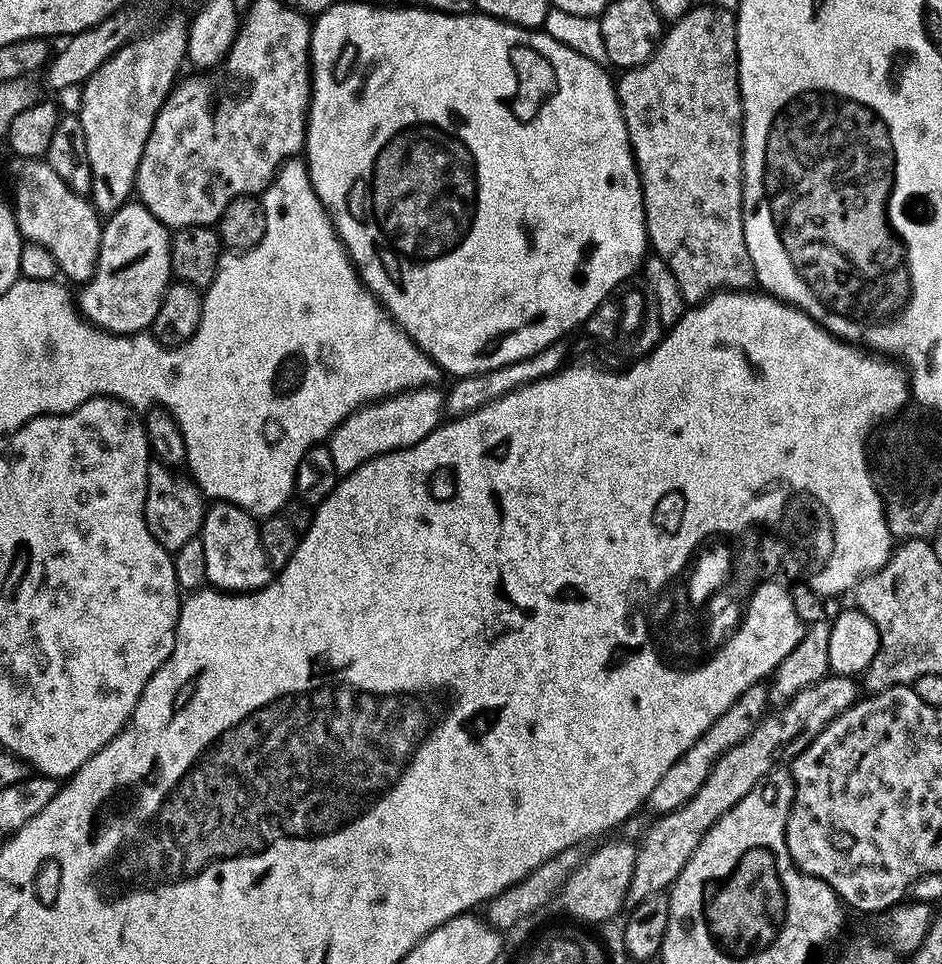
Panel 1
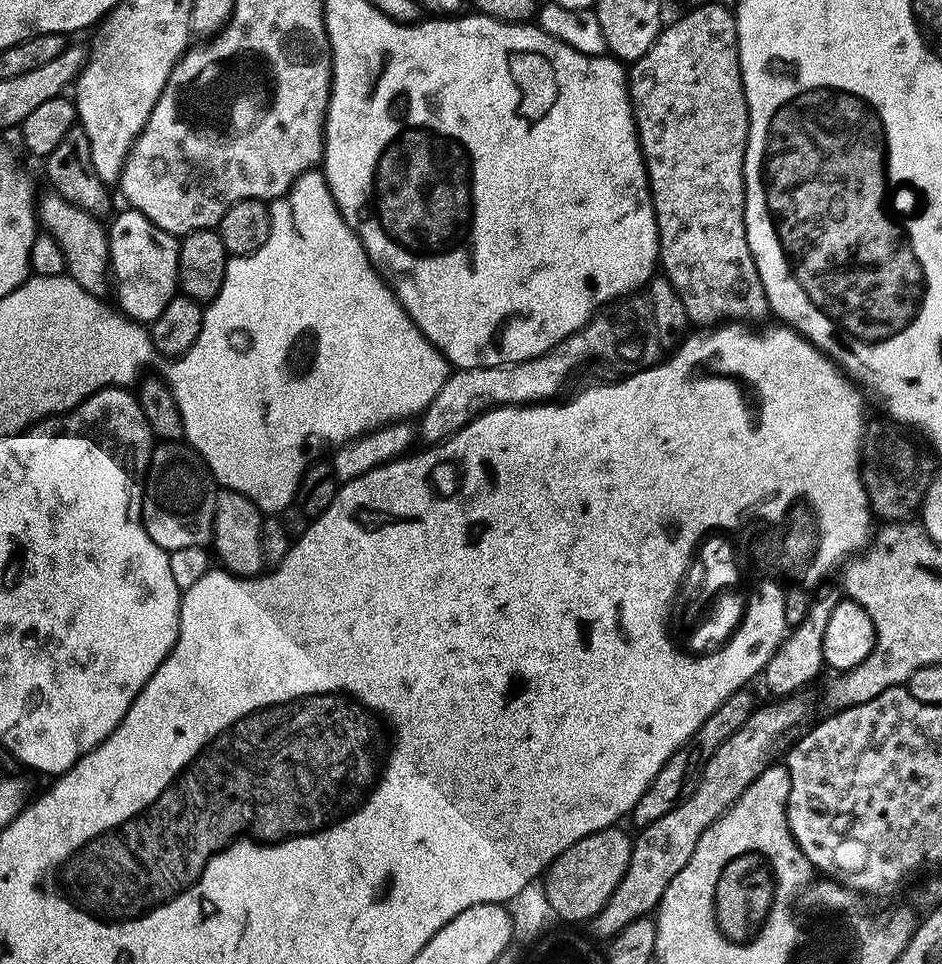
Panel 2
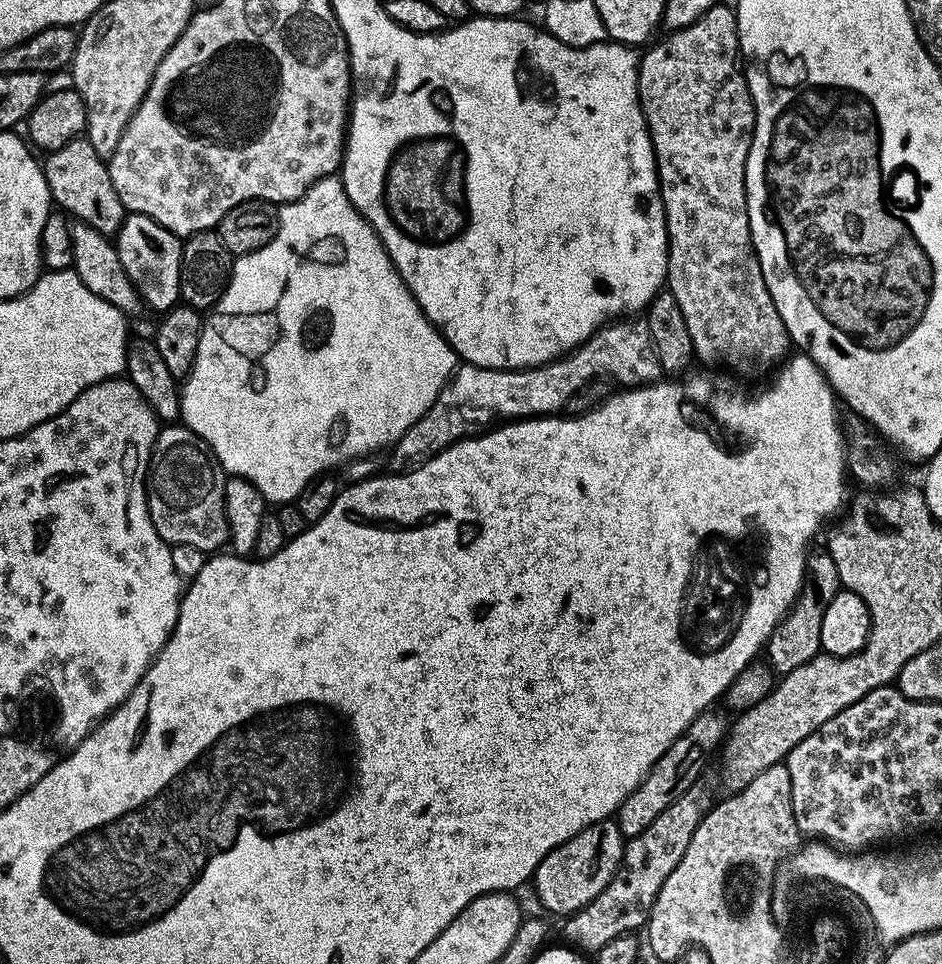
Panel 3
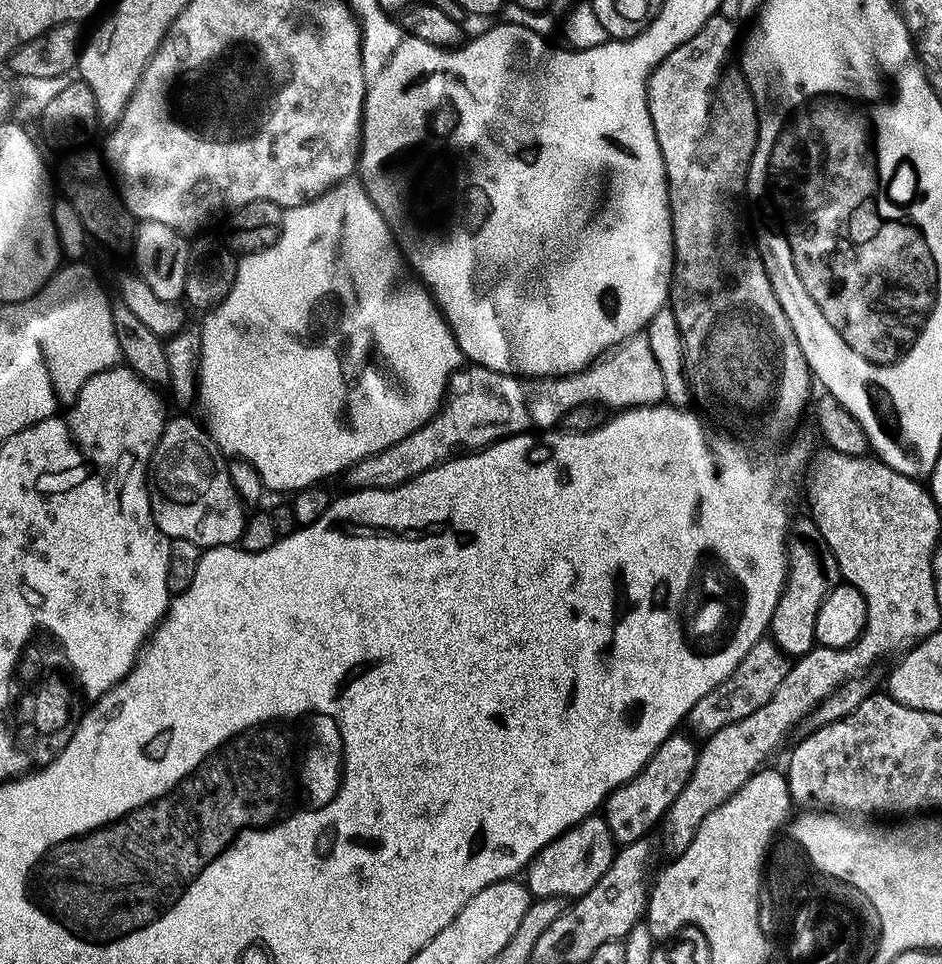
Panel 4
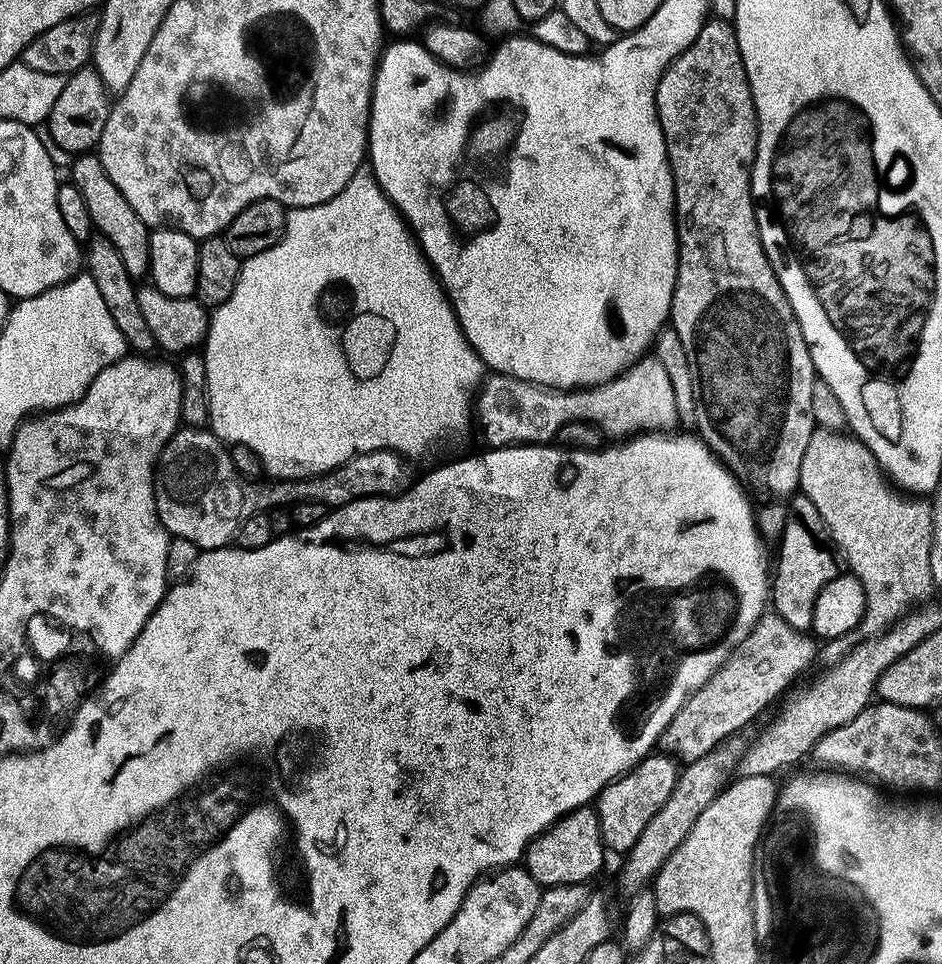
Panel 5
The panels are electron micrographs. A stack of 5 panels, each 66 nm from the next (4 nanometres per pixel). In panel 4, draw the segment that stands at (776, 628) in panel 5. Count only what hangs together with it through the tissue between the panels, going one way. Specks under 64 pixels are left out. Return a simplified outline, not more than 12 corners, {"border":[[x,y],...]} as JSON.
{"border":[[771,638],[688,711],[697,737],[774,698],[790,658]]}

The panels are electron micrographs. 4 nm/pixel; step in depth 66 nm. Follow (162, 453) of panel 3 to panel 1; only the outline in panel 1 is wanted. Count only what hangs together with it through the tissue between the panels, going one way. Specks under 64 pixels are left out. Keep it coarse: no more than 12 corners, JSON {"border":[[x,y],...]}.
{"border":[[149,463],[144,517],[171,553],[199,537],[205,497]]}

